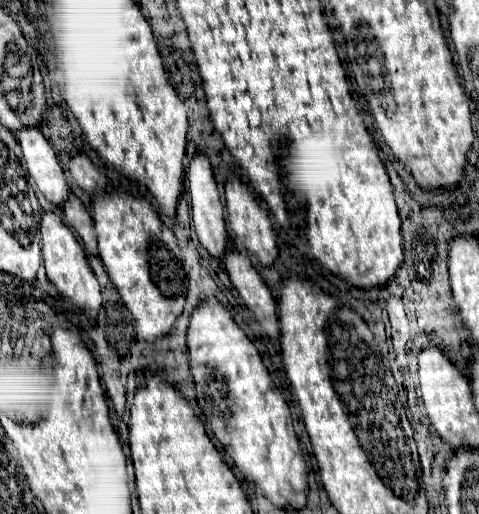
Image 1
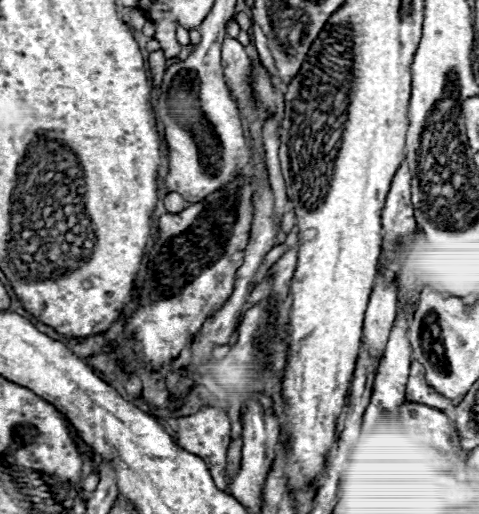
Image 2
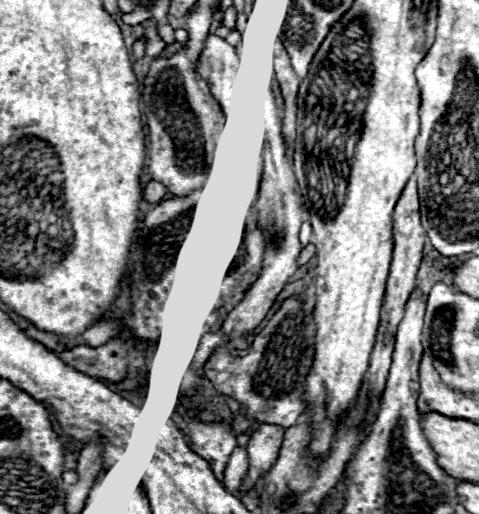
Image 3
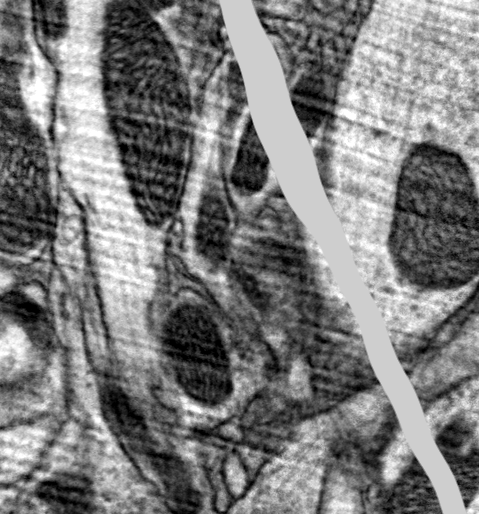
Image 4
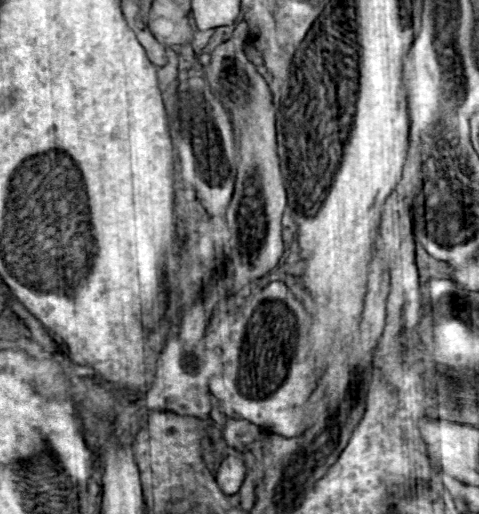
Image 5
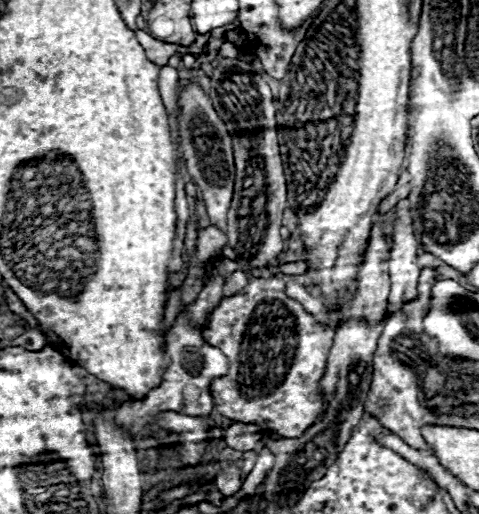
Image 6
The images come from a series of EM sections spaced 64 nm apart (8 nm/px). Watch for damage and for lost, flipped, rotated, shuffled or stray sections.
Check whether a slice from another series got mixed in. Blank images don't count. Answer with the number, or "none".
1

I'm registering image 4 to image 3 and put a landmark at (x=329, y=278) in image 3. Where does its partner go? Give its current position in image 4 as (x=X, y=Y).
(x=154, y=277)

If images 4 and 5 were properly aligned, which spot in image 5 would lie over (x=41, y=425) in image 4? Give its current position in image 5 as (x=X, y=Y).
(x=426, y=421)

